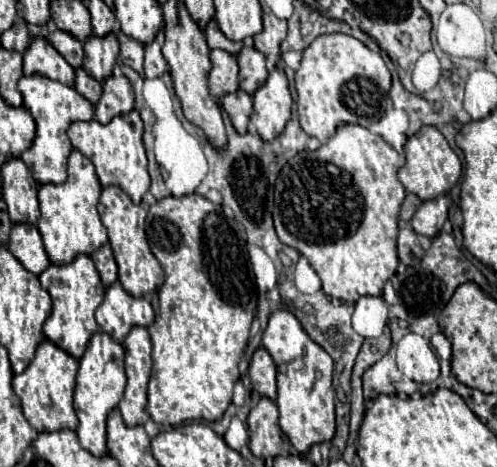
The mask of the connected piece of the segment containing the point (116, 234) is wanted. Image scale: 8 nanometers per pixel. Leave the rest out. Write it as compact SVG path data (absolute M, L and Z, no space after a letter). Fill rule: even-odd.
M107 187L101 191L99 199L99 215L109 235L109 245L113 249L117 267L119 267L119 283L121 287L135 297L149 297L163 285L163 269L159 261L153 257L147 237L145 237L145 217L149 211L147 203L135 205L119 187Z

